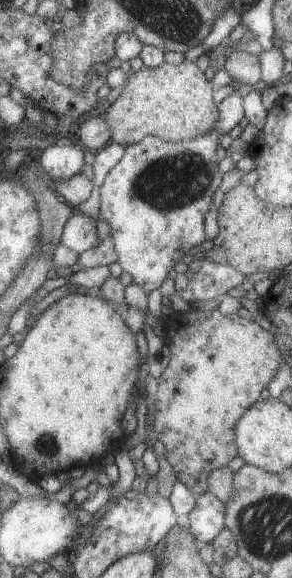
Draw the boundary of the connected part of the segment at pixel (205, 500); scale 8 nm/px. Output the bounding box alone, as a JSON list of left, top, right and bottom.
[188,492,226,544]

